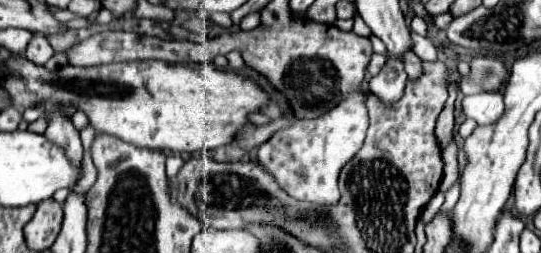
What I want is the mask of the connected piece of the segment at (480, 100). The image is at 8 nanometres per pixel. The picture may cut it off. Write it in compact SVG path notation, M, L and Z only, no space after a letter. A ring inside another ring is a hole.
M479 93L463 99L463 113L475 119L479 125L489 125L501 119L505 111L503 97L499 93Z

